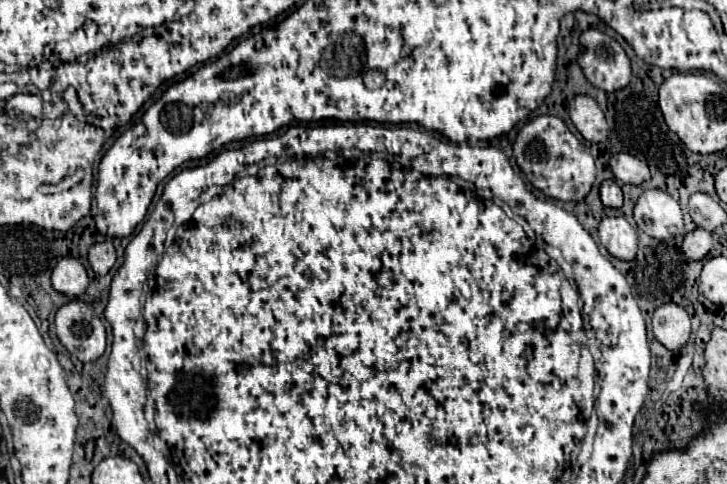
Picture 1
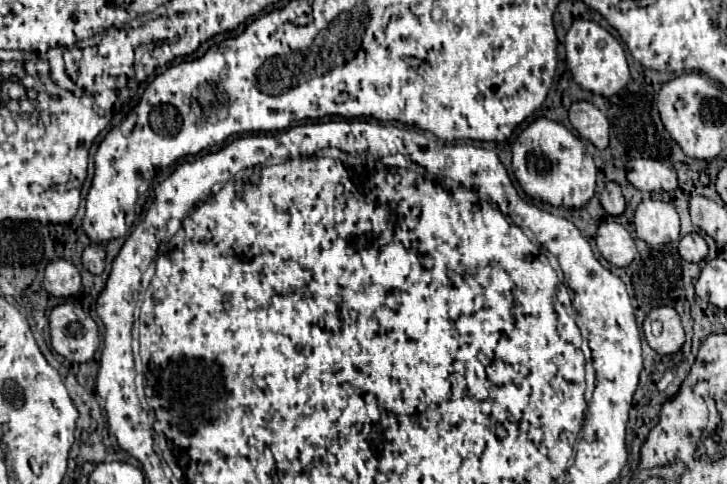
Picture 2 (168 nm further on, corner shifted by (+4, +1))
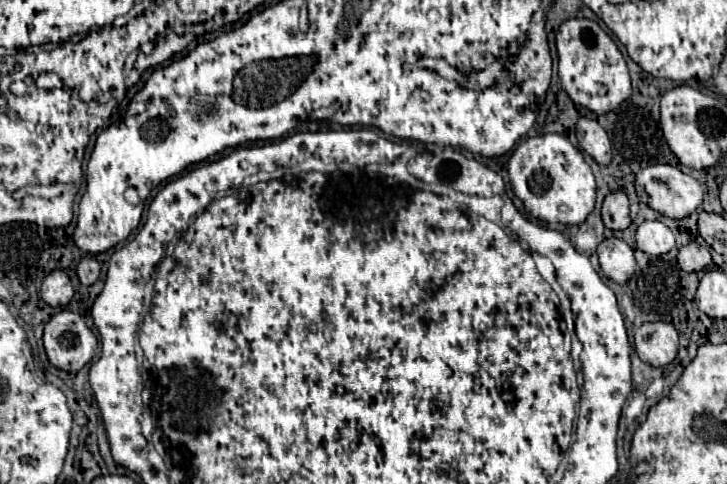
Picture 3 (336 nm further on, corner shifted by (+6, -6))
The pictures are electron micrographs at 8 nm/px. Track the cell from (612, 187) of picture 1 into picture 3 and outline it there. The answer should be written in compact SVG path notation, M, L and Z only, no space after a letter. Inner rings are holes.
M623 191L609 193L603 201L603 223L611 231L623 231L631 225L631 213L629 213L629 199Z

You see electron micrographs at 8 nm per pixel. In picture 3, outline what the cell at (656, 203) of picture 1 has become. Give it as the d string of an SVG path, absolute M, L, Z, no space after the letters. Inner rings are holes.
M643 221L637 227L637 249L649 255L663 255L675 247L675 235L661 221Z

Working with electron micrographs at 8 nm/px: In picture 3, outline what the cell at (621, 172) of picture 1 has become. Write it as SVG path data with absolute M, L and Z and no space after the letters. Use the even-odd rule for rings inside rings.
M653 165L653 167L639 171L635 177L635 187L637 187L639 197L651 209L659 211L661 215L665 215L669 219L677 219L677 221L695 213L705 197L705 189L695 177L691 177L691 175L679 171L677 167L671 167L671 165Z

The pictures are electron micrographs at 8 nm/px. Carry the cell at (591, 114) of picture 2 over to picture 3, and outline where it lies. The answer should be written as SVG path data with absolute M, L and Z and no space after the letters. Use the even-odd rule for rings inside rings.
M581 117L577 121L577 139L579 139L579 147L589 153L595 163L599 165L609 165L613 151L611 151L611 141L609 135L605 133L605 129L587 117Z

